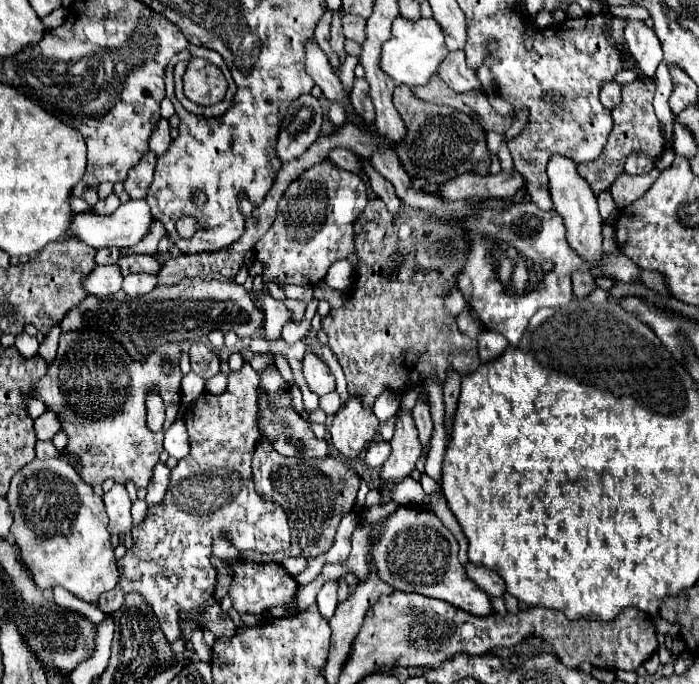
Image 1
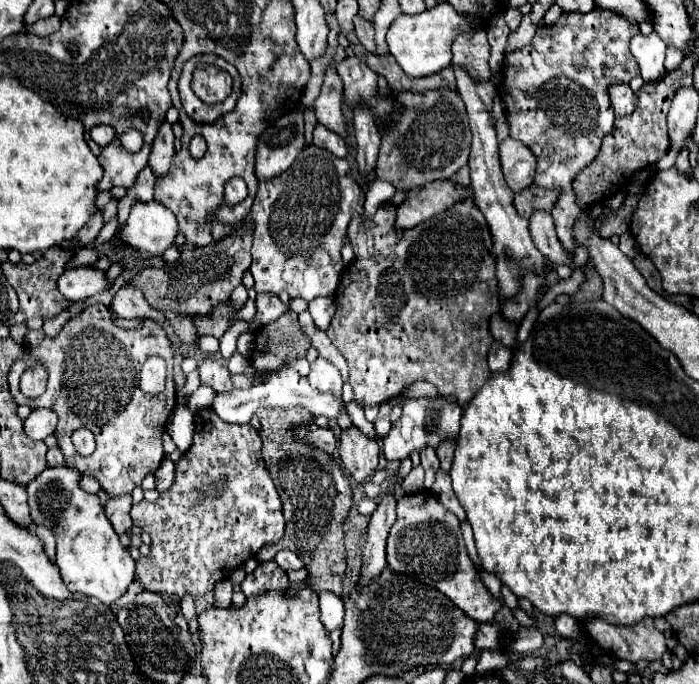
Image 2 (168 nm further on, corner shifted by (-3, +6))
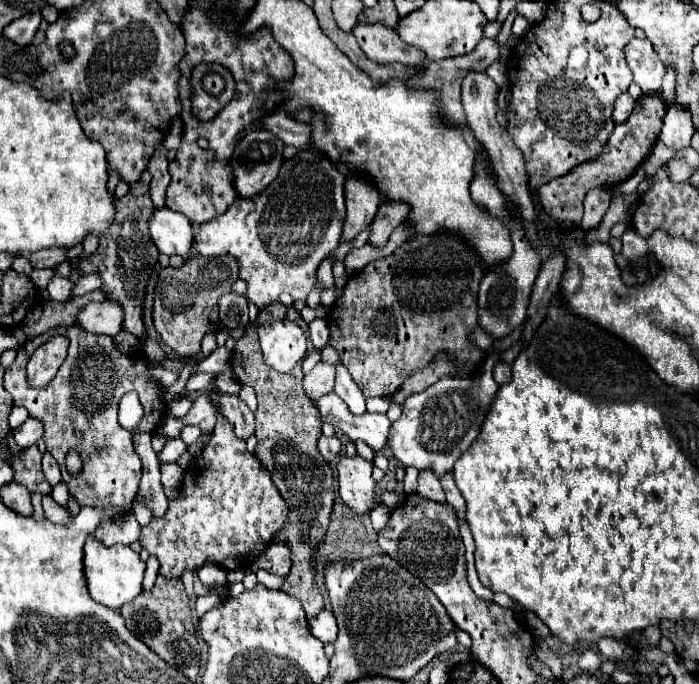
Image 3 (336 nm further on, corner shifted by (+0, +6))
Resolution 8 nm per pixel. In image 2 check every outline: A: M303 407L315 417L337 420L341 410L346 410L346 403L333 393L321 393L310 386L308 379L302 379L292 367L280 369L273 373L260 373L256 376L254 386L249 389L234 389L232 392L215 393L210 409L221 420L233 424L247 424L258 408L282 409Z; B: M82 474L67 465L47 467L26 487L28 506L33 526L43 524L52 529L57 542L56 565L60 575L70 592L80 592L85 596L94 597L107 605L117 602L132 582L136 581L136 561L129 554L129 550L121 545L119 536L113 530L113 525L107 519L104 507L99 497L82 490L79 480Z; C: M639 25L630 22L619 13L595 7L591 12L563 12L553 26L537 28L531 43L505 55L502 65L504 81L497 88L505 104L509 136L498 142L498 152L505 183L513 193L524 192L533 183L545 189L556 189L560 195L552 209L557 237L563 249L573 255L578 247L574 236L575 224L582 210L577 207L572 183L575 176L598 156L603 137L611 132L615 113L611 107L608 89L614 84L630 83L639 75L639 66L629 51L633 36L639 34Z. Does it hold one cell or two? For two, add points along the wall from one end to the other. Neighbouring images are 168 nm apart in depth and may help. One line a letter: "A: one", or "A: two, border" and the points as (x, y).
A: one
B: one
C: two, border (509, 136), (523, 143), (534, 156), (536, 160), (533, 176), (534, 182)

